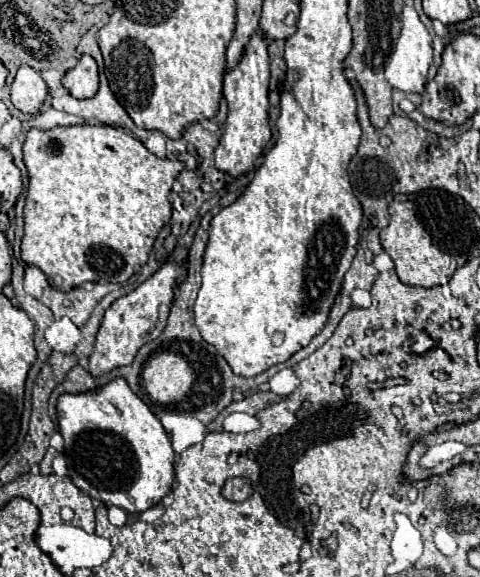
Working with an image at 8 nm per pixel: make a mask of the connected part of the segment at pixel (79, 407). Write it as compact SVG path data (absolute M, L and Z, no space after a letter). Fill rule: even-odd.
M114 379L106 387L90 393L70 395L64 393L58 399L58 425L64 437L64 457L68 463L68 475L78 489L92 499L102 501L106 507L120 507L134 513L144 513L154 507L172 489L174 481L174 449L168 433L156 415L130 391L124 379Z

